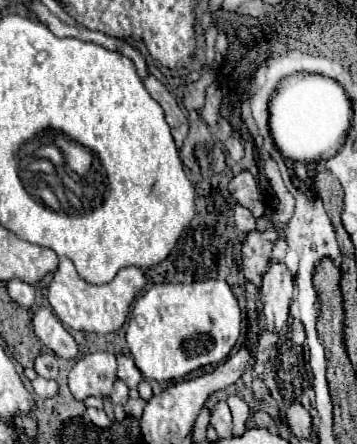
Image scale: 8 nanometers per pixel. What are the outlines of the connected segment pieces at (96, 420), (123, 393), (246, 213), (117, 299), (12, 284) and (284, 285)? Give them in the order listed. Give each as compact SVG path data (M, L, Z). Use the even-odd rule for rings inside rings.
M90 407L90 409L86 409L86 417L88 417L96 427L110 427L110 419L106 417L104 411L98 411L98 409Z
M116 379L111 394L111 400L113 403L125 405L129 399L129 389L127 385L120 379Z
M236 205L233 209L234 219L236 219L236 227L242 231L242 233L250 233L256 225L256 219L254 215L250 213L250 209L242 207L242 205Z
M60 257L58 269L54 271L54 277L48 285L48 301L60 321L76 331L88 331L88 333L112 333L118 331L128 317L130 305L136 297L136 293L146 285L146 277L138 267L126 267L122 269L110 283L106 285L88 285L82 281L74 269L74 263L68 257Z
M12 279L12 281L6 283L6 289L8 289L10 297L12 297L18 305L30 309L30 305L34 303L34 287L32 287L30 283L24 283L24 281L20 281L20 279Z
M272 263L262 277L262 315L266 327L280 331L288 319L288 303L294 291L294 277L284 263Z

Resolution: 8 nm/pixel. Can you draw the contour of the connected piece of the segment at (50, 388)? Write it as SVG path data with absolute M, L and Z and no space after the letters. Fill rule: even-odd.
M36 377L36 379L32 381L32 387L34 387L34 391L36 391L42 399L54 397L54 395L58 393L56 381L50 381L50 379L44 379L44 377Z

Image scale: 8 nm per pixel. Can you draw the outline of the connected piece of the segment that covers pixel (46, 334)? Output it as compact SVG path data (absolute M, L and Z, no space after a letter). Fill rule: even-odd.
M42 307L34 313L34 333L36 337L42 341L44 347L52 349L58 357L62 359L76 359L78 357L78 343L74 341L74 337L64 329L64 325L58 321L58 317Z

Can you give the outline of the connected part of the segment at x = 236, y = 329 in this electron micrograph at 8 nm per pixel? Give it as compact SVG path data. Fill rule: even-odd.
M208 279L194 281L190 285L152 285L144 295L138 297L132 309L126 341L136 361L136 367L146 379L154 379L160 383L182 379L190 371L220 363L230 355L240 337L240 315L240 305L226 281ZM198 335L206 335L212 345L206 347L202 353L190 353L186 345Z

